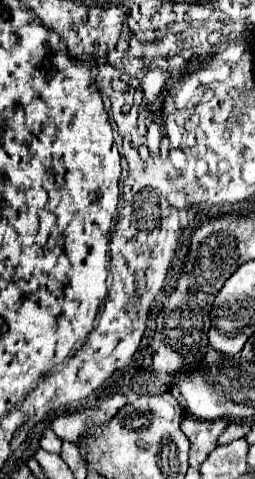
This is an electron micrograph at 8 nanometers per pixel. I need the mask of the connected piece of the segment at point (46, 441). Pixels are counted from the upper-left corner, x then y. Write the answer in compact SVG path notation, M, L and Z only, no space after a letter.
M50 428L44 430L44 434L42 434L42 438L40 438L38 444L40 444L40 448L44 448L48 452L60 452L60 446L62 446L62 442L58 440L58 436L54 436L54 432Z

